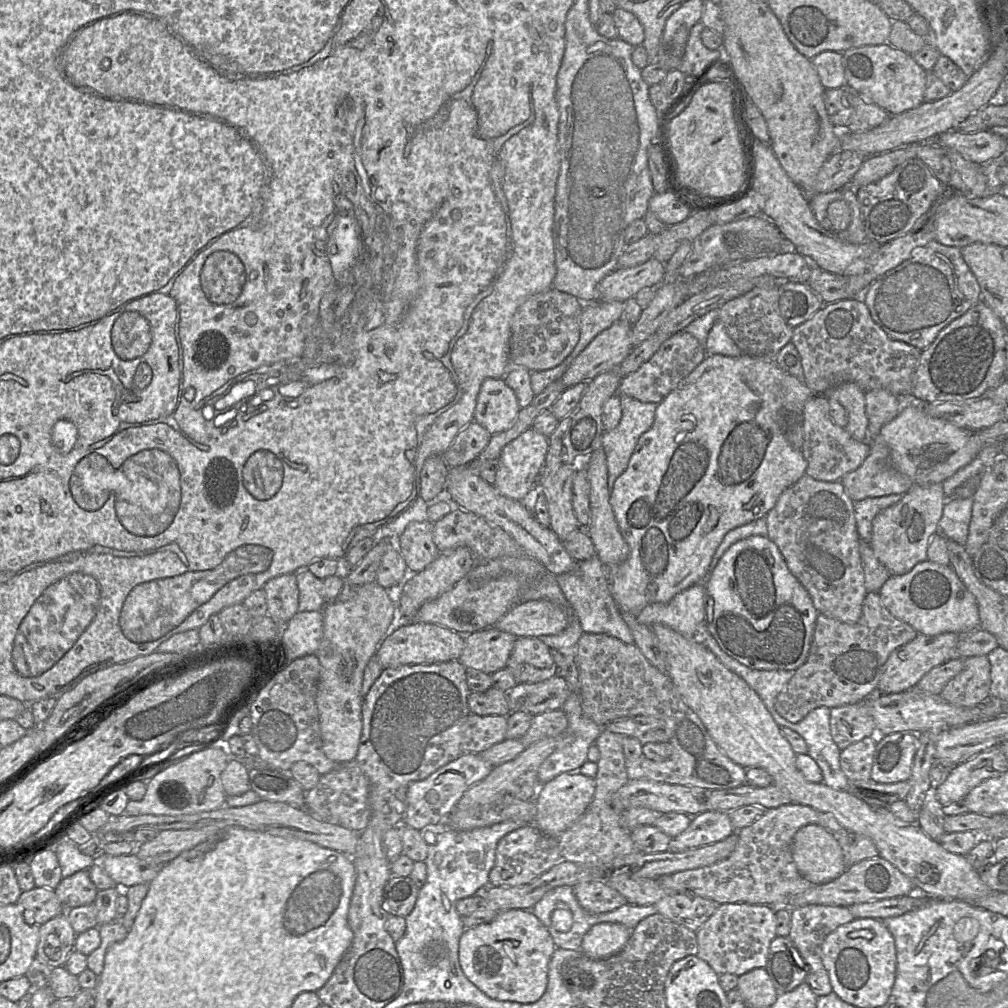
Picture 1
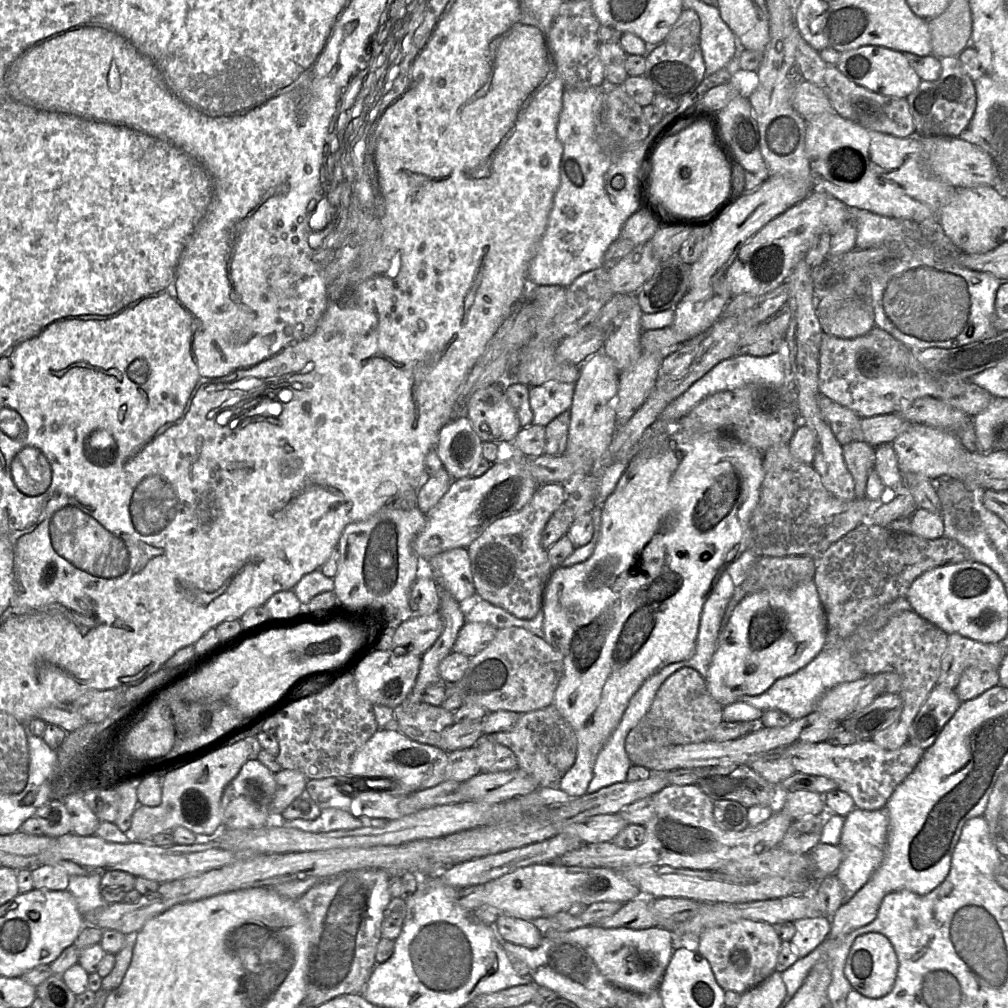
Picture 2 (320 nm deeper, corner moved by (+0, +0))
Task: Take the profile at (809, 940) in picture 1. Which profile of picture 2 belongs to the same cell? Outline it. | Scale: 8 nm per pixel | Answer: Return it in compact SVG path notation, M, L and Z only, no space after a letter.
M819 916L816 918L803 918L794 921L795 934L792 944L799 958L811 953L831 930L831 918Z

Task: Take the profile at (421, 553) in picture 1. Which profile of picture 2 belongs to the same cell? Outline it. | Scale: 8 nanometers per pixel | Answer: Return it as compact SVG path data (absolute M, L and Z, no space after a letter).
M467 548L441 552L427 563L439 588L447 590L458 602L476 594Z

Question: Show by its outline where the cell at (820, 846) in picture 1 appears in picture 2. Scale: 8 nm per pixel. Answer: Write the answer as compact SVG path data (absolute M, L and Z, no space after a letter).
M878 932L859 935L849 951L844 974L852 989L868 998L881 998L893 988L898 972L898 958L890 940Z

